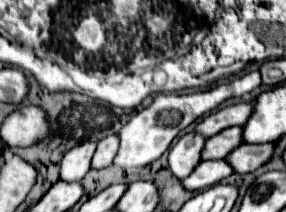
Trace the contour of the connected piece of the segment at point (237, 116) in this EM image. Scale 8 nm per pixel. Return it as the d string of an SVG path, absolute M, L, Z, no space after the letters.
M236 103L230 107L218 109L200 121L196 125L196 131L202 133L204 137L212 137L228 127L242 125L252 115L252 107L254 107L254 103Z

